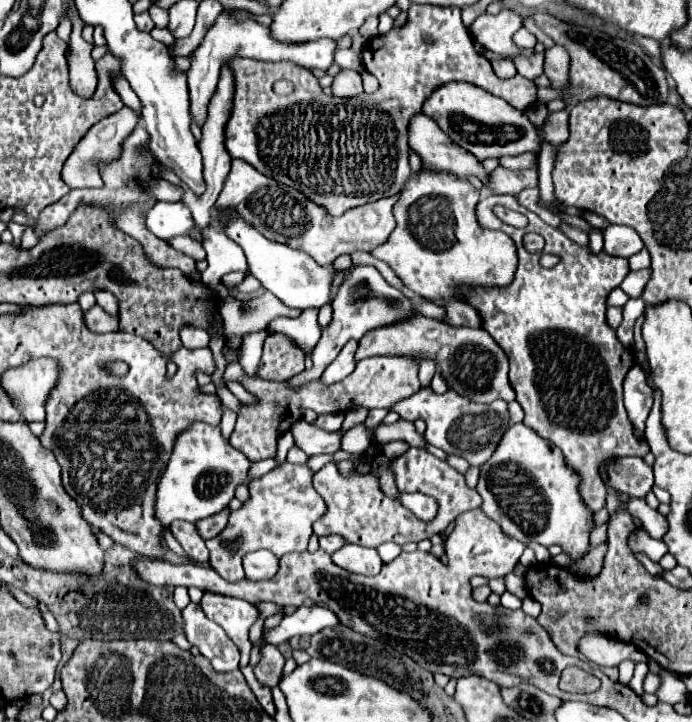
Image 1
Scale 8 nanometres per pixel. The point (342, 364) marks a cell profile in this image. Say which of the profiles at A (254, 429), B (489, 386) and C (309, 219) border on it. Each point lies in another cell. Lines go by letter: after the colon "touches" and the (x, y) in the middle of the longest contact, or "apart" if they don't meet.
A: touches (338, 381)
B: touches (355, 352)
C: apart

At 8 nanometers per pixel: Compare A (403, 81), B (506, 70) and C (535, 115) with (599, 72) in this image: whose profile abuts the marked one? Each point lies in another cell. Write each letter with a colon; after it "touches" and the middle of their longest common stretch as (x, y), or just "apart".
A: touches (536, 96)
B: apart
C: touches (539, 103)

